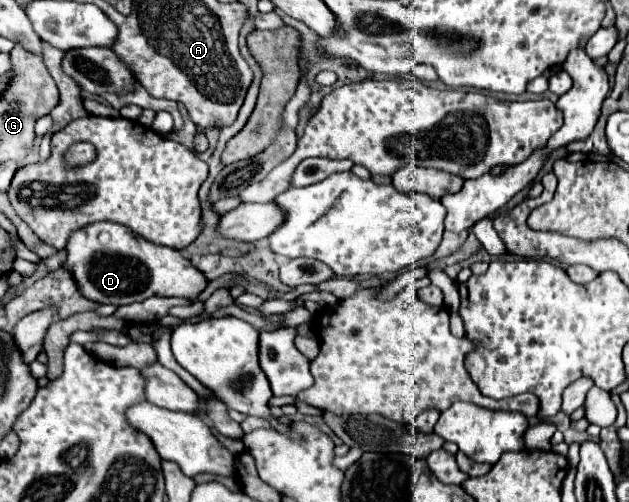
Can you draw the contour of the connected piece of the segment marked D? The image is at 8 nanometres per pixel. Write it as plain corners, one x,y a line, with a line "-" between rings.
94,222
82,230
74,230
66,242
66,266
84,298
98,304
122,306
144,302
150,296
180,296
192,300
208,284
204,274
178,250
146,242
116,222

